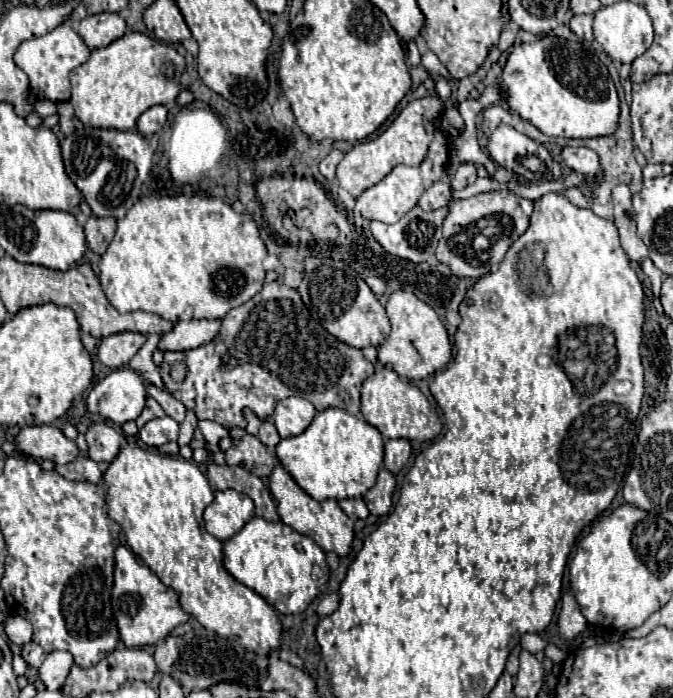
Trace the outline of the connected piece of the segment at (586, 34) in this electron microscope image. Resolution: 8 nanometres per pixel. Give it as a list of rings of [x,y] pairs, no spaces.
[[[574,16],[572,20],[570,20],[570,30],[576,34],[576,36],[580,36],[582,40],[586,40],[586,42],[592,42],[594,38],[592,38],[592,16]]]

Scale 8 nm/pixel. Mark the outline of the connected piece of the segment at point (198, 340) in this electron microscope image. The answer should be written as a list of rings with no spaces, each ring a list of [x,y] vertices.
[[[186,320],[178,322],[172,332],[164,334],[158,342],[160,352],[186,352],[192,348],[198,348],[202,344],[208,344],[218,336],[222,322],[220,320]]]

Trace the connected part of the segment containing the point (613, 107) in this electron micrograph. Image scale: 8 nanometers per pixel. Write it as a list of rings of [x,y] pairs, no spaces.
[[[542,36],[536,42],[512,46],[500,74],[506,102],[522,120],[528,120],[546,136],[596,138],[608,136],[618,126],[618,94],[608,68],[582,42],[558,36]]]

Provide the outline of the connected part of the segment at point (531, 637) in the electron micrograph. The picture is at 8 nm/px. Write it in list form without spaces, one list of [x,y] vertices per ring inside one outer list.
[[[522,634],[522,638],[520,638],[520,646],[522,646],[524,650],[528,650],[528,652],[536,654],[536,652],[544,650],[546,642],[544,642],[538,634]]]

